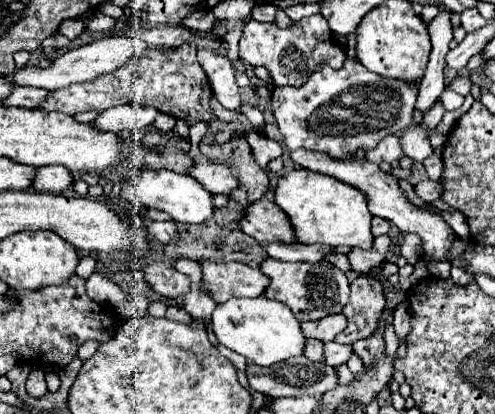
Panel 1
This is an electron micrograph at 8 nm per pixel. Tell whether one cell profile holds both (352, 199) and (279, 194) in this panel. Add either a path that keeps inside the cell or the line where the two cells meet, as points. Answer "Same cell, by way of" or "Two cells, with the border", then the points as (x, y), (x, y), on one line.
Same cell, by way of (315, 198)

